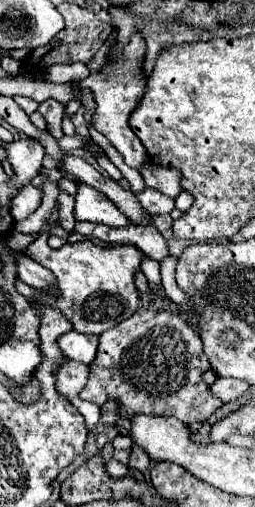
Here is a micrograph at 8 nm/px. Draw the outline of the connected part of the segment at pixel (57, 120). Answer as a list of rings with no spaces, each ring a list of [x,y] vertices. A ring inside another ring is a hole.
[[[47,99],[43,103],[39,103],[39,113],[47,119],[47,125],[49,125],[49,131],[55,139],[61,139],[63,137],[63,131],[61,131],[61,119],[65,115],[65,105],[59,103],[57,99]]]

